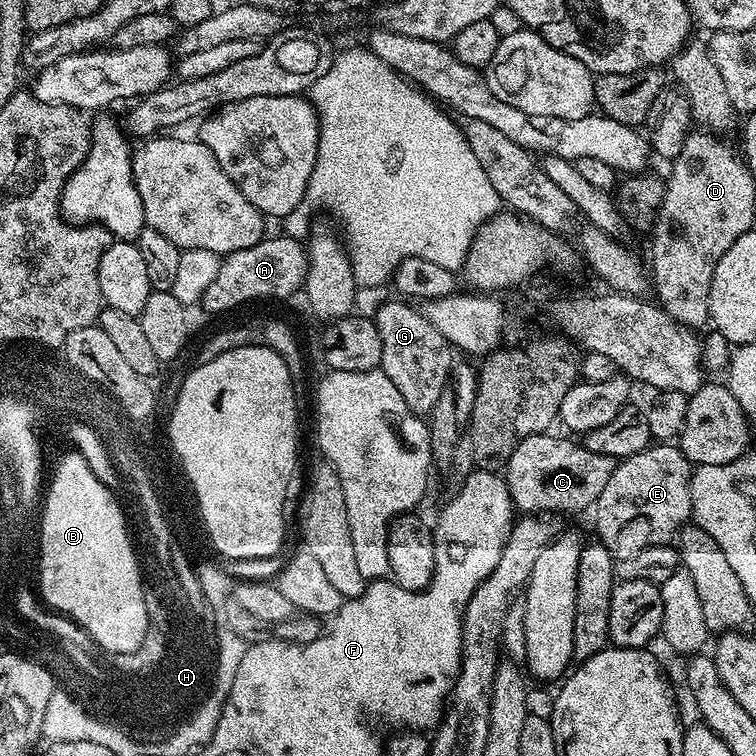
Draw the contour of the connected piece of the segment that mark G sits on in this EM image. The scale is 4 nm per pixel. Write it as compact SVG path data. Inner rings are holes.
M400 298L393 299L386 301L376 314L374 313L374 321L382 346L379 367L386 374L386 378L390 378L390 382L394 382L398 394L402 394L402 398L406 398L406 406L410 406L412 412L428 414L438 401L438 396L449 383L450 373L454 367L454 359L452 360L454 349L446 338L442 338L442 334L438 330L434 330L434 326L430 326L430 322L419 307L411 308L413 306L411 303Z

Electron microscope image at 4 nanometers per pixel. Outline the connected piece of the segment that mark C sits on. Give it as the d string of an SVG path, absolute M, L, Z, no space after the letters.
M553 434L531 436L523 440L503 469L513 509L520 514L561 514L591 509L614 474L617 461L606 454L586 450L583 443L563 440Z

